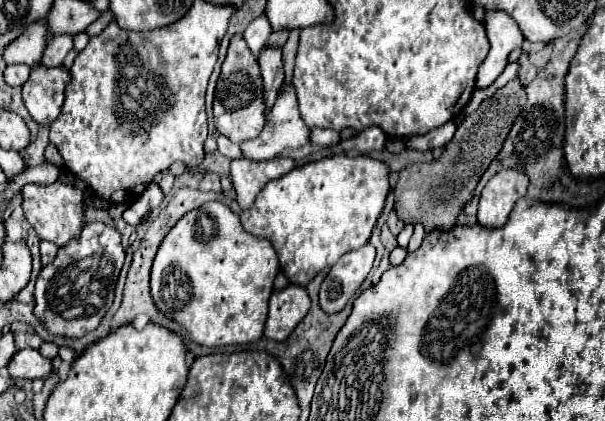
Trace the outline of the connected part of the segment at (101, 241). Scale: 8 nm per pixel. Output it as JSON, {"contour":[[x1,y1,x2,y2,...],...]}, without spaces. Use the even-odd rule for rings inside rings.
{"contour":[[84,223,78,239,62,245,56,259,42,267,34,287,34,315,52,335,70,339,84,337,100,325,114,303,114,289,122,265,124,247,120,233,104,223]]}

